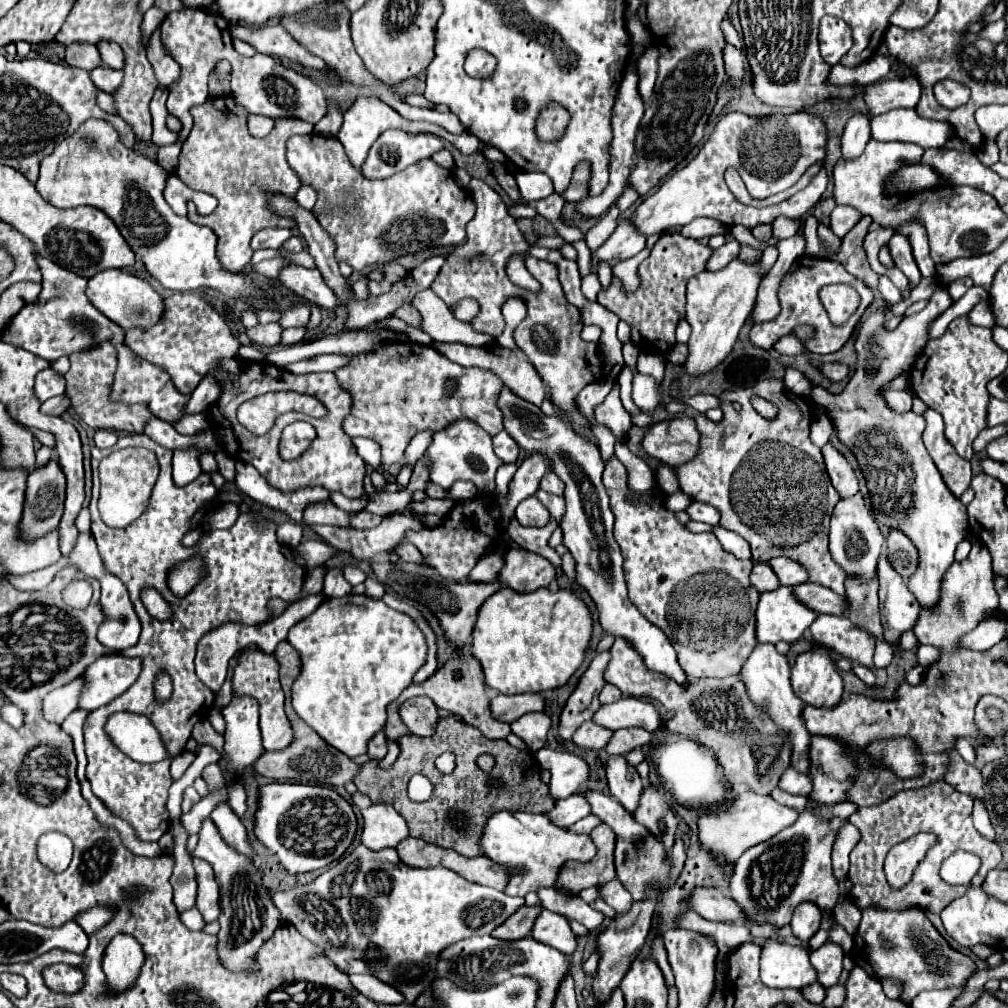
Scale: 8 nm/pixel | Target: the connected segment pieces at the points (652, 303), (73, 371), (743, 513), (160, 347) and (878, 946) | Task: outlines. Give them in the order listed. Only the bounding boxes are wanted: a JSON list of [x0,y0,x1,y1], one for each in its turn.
[[598,233,712,355],[64,343,152,433],[674,379,844,595],[126,293,240,393],[848,905,976,1005]]

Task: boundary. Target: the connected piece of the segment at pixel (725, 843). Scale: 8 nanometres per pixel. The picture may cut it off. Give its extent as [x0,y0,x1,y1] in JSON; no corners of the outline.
[698,791,798,865]

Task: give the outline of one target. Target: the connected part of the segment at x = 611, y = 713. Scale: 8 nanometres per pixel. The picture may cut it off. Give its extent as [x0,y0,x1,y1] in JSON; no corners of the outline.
[592,695,662,733]

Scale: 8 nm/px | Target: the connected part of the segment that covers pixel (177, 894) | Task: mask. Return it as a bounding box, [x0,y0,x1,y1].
[170,821,196,913]

